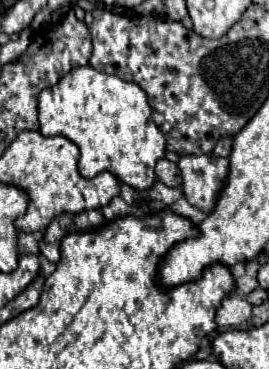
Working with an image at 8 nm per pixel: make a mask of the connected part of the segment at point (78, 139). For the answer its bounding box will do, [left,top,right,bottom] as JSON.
[39,65,165,191]

